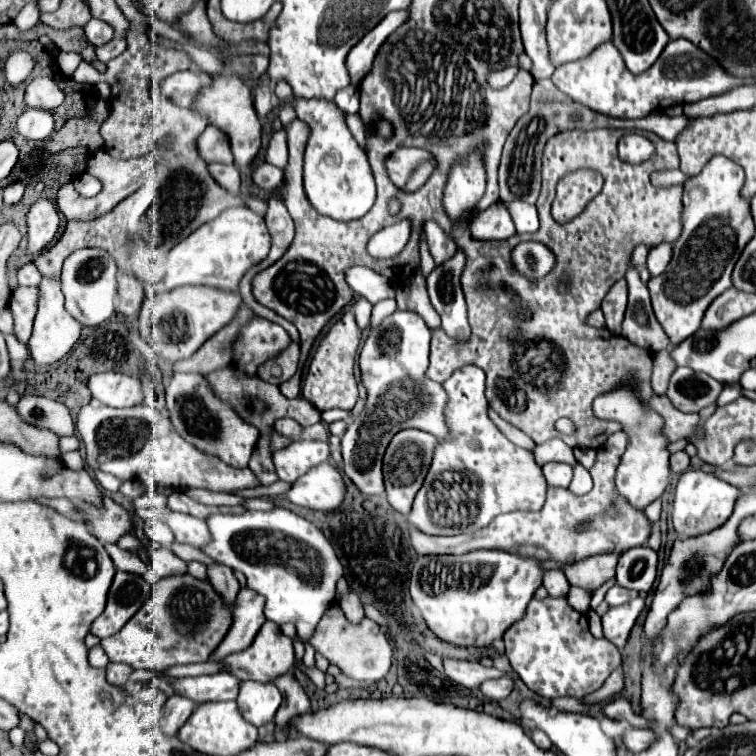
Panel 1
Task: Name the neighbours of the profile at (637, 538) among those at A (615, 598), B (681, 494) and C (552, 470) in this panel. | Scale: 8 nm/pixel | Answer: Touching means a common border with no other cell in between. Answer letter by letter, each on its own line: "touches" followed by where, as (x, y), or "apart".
A: apart
B: apart
C: touches (557, 486)

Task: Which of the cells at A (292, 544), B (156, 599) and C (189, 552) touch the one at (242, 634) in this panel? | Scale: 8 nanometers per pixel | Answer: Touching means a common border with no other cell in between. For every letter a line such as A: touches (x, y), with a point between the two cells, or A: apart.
A: touches (261, 596)
B: touches (225, 634)
C: apart

